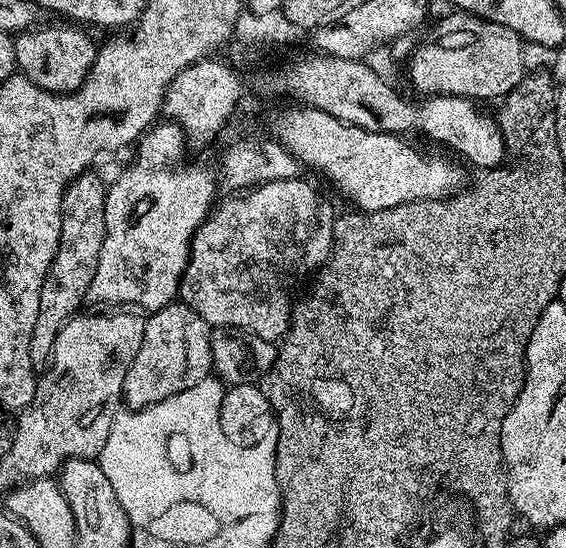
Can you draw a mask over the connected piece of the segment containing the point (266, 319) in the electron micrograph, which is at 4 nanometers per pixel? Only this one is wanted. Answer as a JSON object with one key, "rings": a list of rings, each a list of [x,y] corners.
{"rings":[[[305,179],[268,181],[229,195],[220,205],[221,202],[193,234],[189,262],[181,277],[180,300],[195,310],[210,327],[240,331],[245,335],[254,333],[264,341],[280,342],[289,327],[301,280],[308,273],[316,274],[333,250],[333,205],[321,201],[316,187],[308,185]]]}

